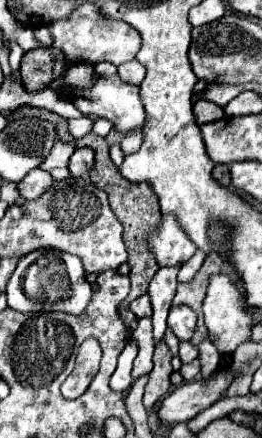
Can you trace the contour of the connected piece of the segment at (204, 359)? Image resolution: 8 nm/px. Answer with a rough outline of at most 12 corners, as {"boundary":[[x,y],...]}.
{"boundary":[[205,339],[199,343],[201,375],[208,379],[217,368],[221,354]]}

